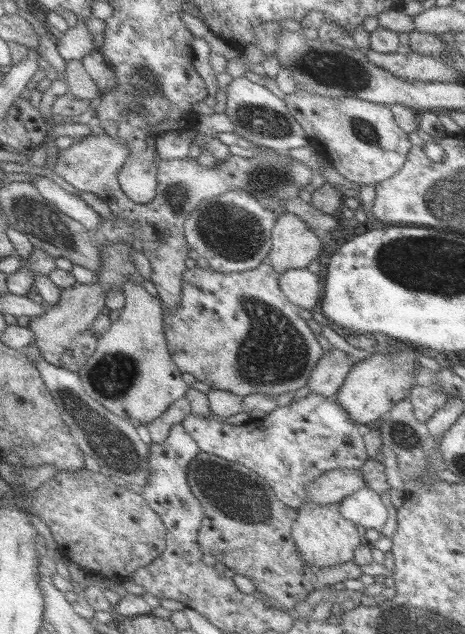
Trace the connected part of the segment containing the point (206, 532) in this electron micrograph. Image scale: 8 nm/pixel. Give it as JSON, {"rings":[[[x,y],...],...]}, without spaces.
{"rings":[[[199,451],[187,464],[186,480],[191,493],[204,509],[198,531],[198,544],[202,555],[211,553],[215,557],[215,563],[220,561],[235,575],[242,575],[249,579],[254,585],[254,591],[265,595],[264,599],[270,599],[276,607],[281,607],[284,611],[294,611],[295,605],[301,603],[310,591],[327,588],[328,585],[341,583],[345,579],[361,577],[361,567],[353,560],[333,567],[313,567],[305,563],[297,553],[297,548],[290,536],[290,529],[297,511],[283,505],[273,495],[262,477],[240,463],[225,461],[223,458]]]}

